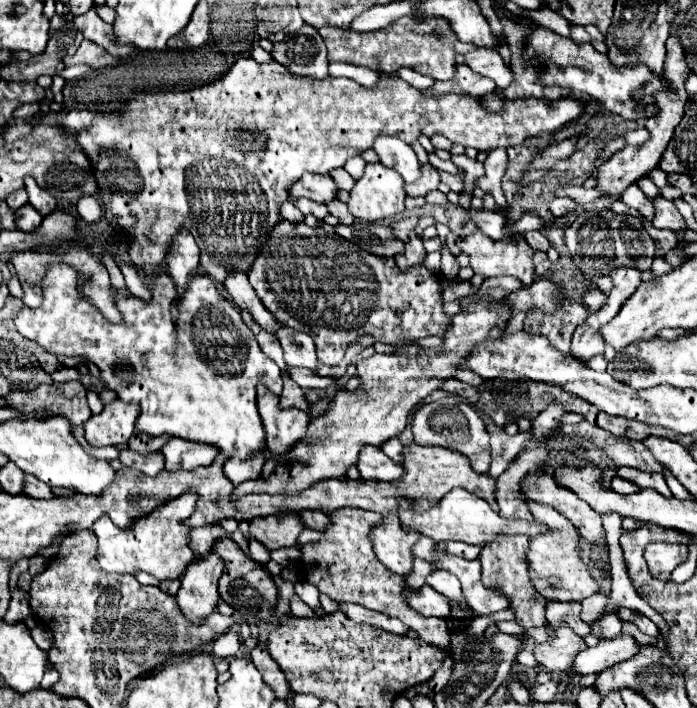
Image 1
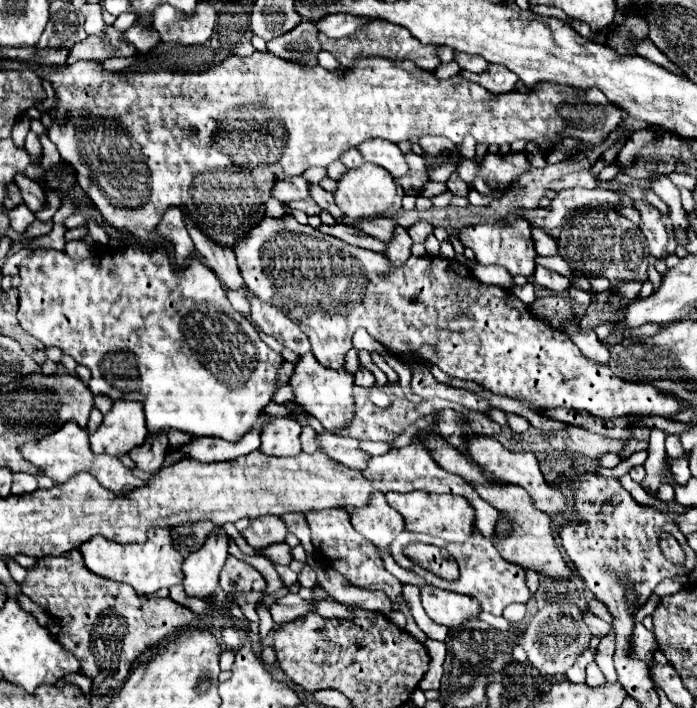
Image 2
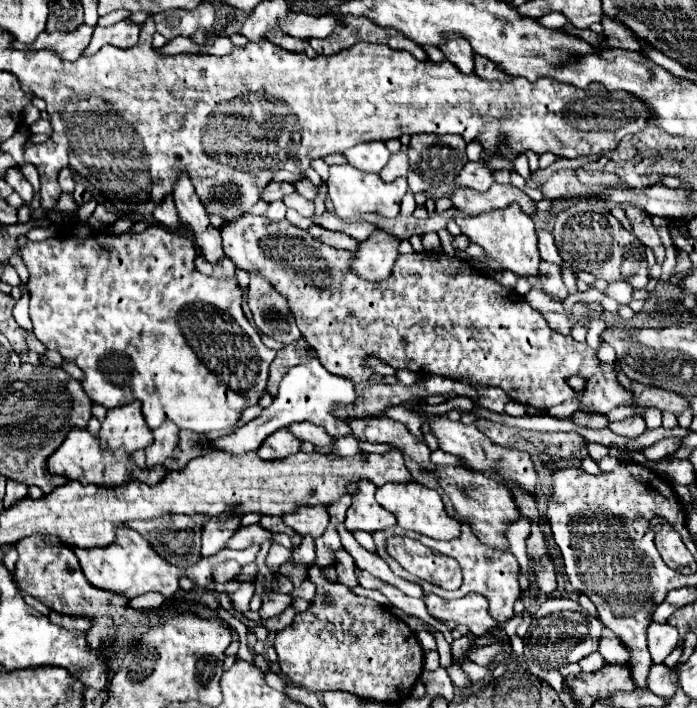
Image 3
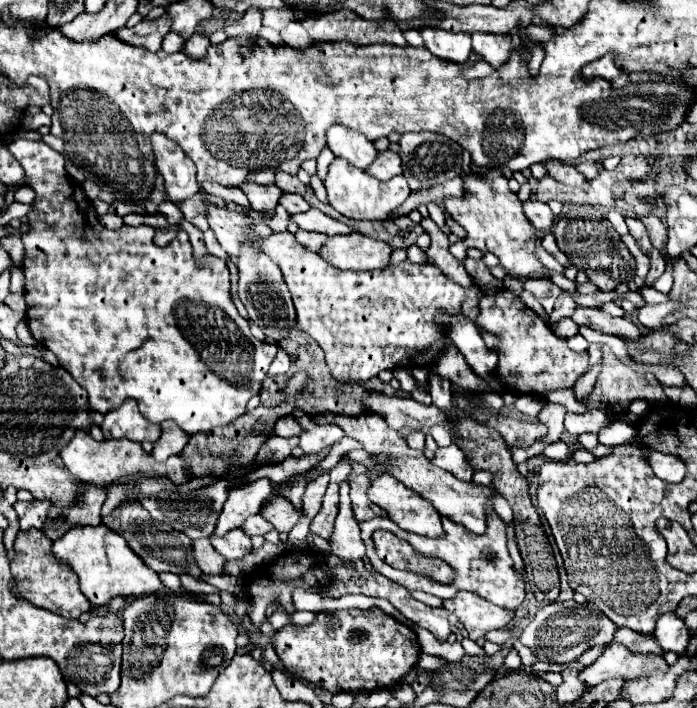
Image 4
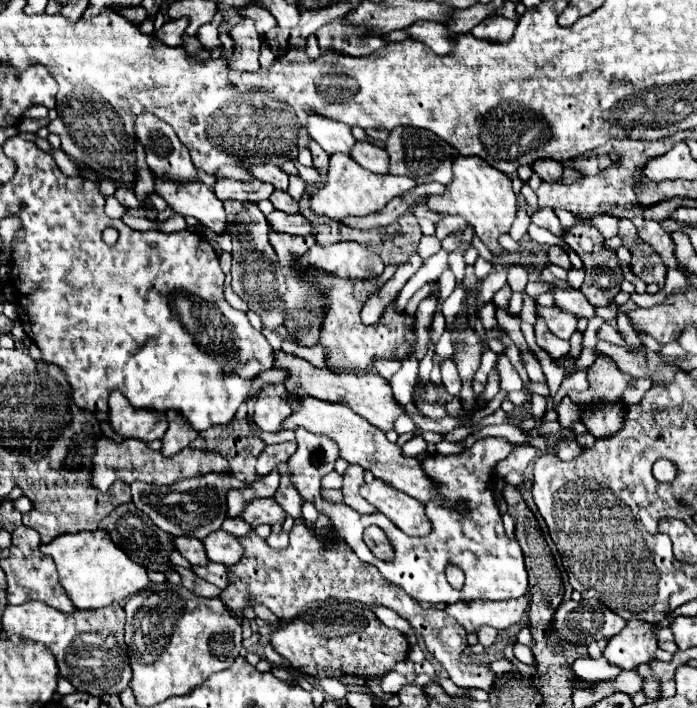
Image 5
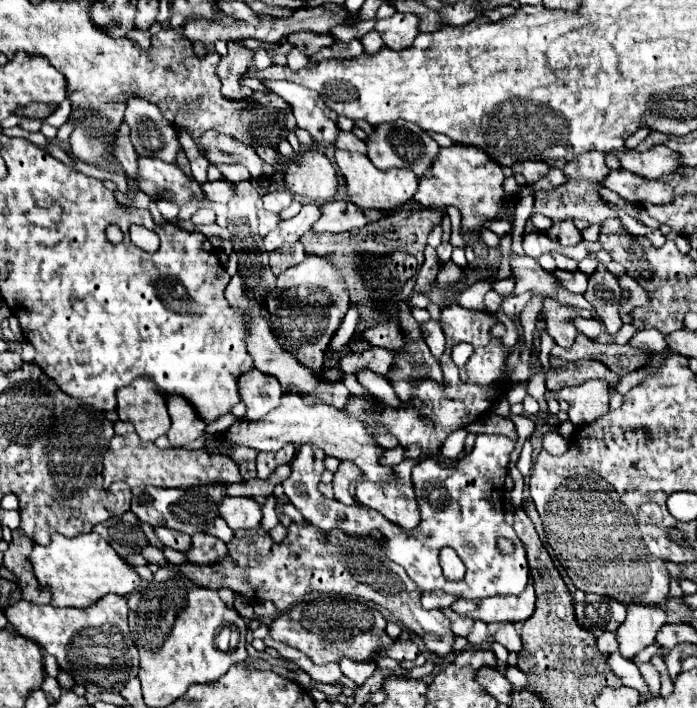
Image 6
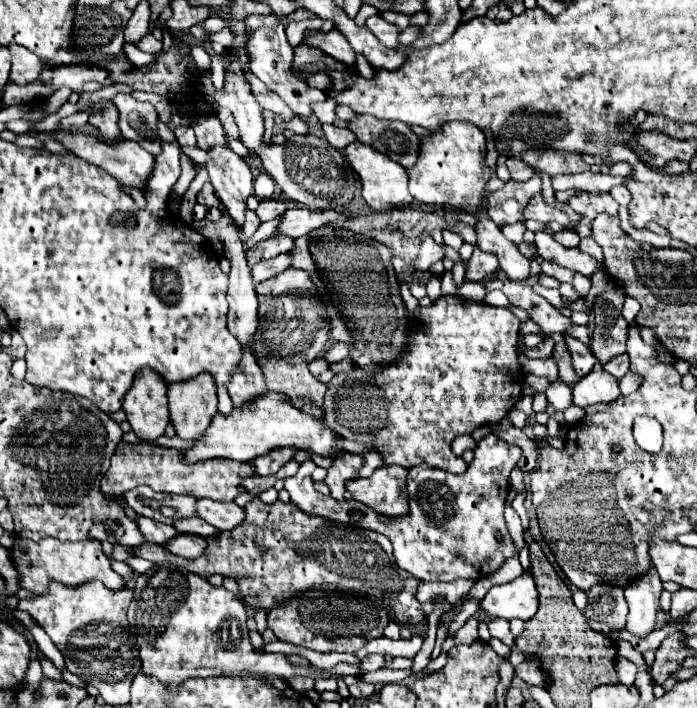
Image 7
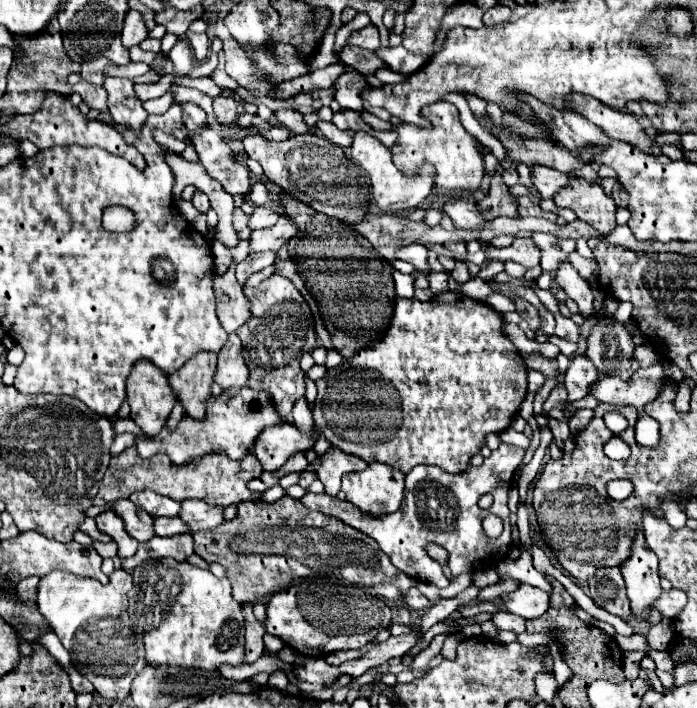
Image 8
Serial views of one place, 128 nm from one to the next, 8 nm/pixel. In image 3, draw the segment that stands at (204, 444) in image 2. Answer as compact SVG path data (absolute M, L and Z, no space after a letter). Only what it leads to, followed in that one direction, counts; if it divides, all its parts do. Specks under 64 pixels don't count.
M310 358L308 362L302 362L288 370L288 374L280 382L280 392L276 394L274 402L262 410L262 414L250 422L246 422L238 431L210 440L208 448L212 452L228 452L228 454L246 454L257 450L264 440L280 428L288 427L294 422L308 421L312 424L322 424L328 432L332 432L334 438L350 436L352 418L340 418L334 414L336 408L352 408L356 404L356 392L352 378L330 374L318 358Z

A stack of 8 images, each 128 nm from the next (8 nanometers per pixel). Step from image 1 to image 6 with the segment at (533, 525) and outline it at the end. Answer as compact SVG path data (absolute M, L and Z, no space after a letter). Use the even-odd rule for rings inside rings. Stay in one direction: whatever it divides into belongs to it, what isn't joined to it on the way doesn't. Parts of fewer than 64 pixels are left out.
M462 428L449 434L441 447L441 454L452 459L458 458L464 448L466 436L467 432ZM404 459L398 466L392 467L394 473L400 476L400 484L372 484L370 480L360 480L356 484L358 502L372 510L378 510L392 524L414 530L420 524L421 517L414 496L411 471L423 459Z

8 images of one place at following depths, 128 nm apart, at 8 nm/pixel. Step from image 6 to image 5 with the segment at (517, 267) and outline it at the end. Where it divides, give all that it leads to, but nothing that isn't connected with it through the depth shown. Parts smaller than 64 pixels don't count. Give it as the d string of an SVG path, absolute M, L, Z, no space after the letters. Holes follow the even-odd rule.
M530 274L530 278L528 278L528 284L526 284L526 294L528 296L532 296L532 298L538 298L542 292L546 292L550 288L550 284L542 284L540 280L538 280L538 276L536 274ZM556 288L556 294L554 294L554 302L556 306L560 306L564 312L572 312L576 314L576 318L594 318L596 312L594 312L594 306L584 298L584 294L580 290L562 290L562 288Z

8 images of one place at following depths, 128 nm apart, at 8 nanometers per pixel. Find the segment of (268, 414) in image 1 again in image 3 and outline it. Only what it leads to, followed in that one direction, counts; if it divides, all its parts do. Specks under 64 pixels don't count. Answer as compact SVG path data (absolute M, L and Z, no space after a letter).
M280 428L272 432L268 440L264 440L264 444L258 448L258 456L266 460L274 460L274 458L286 458L290 454L296 454L298 450L300 450L300 440L288 428Z

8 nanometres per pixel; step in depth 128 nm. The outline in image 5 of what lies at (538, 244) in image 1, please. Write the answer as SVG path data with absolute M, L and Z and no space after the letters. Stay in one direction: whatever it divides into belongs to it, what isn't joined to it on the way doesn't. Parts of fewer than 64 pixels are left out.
M550 246L550 248L548 248L548 260L550 260L552 264L558 264L558 266L570 270L568 252L566 252L564 248L560 248L560 246Z

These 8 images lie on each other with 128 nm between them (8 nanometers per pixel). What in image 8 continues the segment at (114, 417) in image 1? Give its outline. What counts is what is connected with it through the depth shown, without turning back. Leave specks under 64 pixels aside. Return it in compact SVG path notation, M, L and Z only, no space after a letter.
M138 360L128 376L126 394L132 410L130 418L146 436L158 436L176 404L176 398L168 388L168 376L148 360Z

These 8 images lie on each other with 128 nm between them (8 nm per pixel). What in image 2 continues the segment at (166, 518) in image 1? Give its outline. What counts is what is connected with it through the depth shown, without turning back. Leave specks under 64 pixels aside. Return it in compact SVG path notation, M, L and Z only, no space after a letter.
M170 530L148 532L148 542L144 544L118 544L104 536L94 536L80 546L80 552L84 556L88 570L104 578L130 584L138 596L150 596L158 588L170 588L174 584L180 584L184 578L182 568L180 568L184 558L174 548Z

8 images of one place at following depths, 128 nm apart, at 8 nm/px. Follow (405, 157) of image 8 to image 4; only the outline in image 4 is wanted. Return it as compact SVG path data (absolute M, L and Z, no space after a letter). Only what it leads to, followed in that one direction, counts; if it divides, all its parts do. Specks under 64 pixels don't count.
M492 168L486 172L486 180L478 180L472 174L468 174L464 188L468 190L468 198L446 198L444 206L446 212L468 232L464 244L468 248L478 248L482 252L492 252L498 256L500 264L506 272L522 276L522 278L546 278L551 280L570 295L577 293L576 283L571 282L563 274L544 268L544 264L536 258L536 228L530 224L530 220L524 216L522 204L518 196L508 188L508 178L498 170Z

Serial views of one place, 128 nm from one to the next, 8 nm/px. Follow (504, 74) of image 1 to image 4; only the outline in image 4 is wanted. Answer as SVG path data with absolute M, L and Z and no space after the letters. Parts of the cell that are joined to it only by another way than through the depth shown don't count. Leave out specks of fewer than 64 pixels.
M432 26L432 28L422 28L420 34L426 42L426 48L442 60L462 64L468 60L470 52L472 52L468 32L448 32L438 26Z

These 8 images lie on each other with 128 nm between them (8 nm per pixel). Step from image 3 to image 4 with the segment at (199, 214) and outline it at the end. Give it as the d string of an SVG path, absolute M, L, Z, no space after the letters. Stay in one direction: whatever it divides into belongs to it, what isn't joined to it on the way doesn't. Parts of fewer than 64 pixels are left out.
M160 132L152 134L152 146L156 154L156 166L164 178L164 186L170 200L174 204L180 204L186 198L194 196L200 190L196 182L194 162L182 152L178 144L168 140Z

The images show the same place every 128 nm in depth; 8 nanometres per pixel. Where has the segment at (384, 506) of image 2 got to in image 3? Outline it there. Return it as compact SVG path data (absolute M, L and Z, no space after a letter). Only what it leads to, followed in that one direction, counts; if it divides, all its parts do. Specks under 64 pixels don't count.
M360 480L360 492L352 496L352 506L346 512L346 528L348 530L364 530L376 532L396 524L396 516L382 508L376 498L376 486L370 480Z

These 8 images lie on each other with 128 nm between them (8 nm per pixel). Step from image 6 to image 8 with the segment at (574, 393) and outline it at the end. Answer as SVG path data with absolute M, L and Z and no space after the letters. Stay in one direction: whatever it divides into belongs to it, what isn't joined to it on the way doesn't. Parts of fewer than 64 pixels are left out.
M604 376L588 388L588 394L594 396L598 402L604 402L610 406L632 404L636 408L644 408L648 400L656 398L656 392L660 392L660 384L664 384L664 380L624 382L616 376Z

